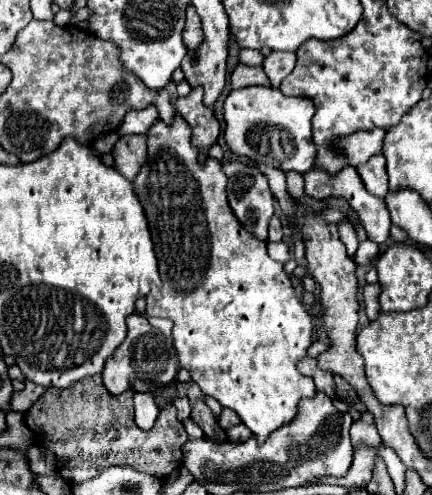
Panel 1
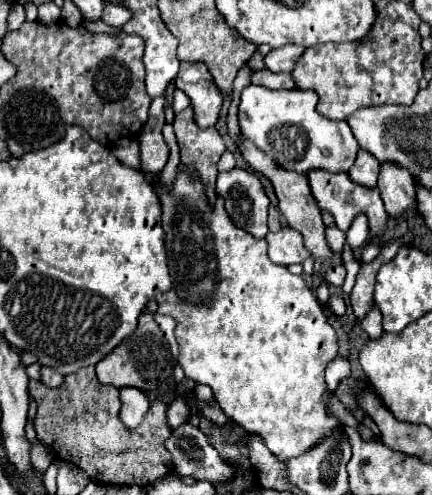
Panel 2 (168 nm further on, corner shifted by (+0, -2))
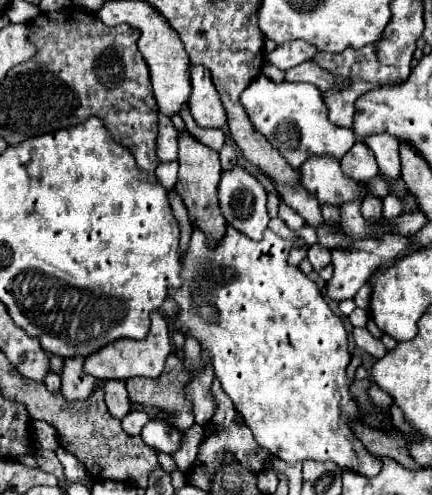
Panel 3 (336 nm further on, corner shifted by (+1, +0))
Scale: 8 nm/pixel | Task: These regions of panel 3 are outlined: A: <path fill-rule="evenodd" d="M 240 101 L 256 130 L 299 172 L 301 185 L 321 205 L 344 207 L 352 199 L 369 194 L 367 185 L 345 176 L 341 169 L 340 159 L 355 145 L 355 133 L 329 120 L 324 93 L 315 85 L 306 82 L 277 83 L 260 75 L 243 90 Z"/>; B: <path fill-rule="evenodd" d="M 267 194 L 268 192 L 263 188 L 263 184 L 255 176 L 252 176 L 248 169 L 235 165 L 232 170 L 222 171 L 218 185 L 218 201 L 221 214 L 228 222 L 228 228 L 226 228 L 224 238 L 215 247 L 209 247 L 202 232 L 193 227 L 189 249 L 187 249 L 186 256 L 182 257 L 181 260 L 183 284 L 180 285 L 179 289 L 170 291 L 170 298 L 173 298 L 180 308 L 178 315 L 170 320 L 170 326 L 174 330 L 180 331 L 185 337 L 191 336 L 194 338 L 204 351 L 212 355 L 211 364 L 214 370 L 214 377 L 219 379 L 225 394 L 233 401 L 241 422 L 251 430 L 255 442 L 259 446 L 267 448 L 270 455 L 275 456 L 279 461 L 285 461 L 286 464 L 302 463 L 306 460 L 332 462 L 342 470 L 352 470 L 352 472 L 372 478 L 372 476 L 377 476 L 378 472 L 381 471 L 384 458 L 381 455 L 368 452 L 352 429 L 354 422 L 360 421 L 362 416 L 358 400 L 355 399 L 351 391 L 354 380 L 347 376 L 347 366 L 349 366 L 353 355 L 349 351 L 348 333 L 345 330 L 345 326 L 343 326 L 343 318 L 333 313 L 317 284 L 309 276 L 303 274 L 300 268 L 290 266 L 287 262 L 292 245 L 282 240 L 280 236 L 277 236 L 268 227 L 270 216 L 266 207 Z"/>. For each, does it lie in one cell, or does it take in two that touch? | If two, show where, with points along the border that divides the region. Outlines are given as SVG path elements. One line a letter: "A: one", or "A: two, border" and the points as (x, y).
A: two, border (339, 159), (335, 155), (311, 155), (298, 169)
B: two, border (228, 225), (231, 225), (250, 239), (255, 240), (262, 236), (262, 232), (267, 226)

